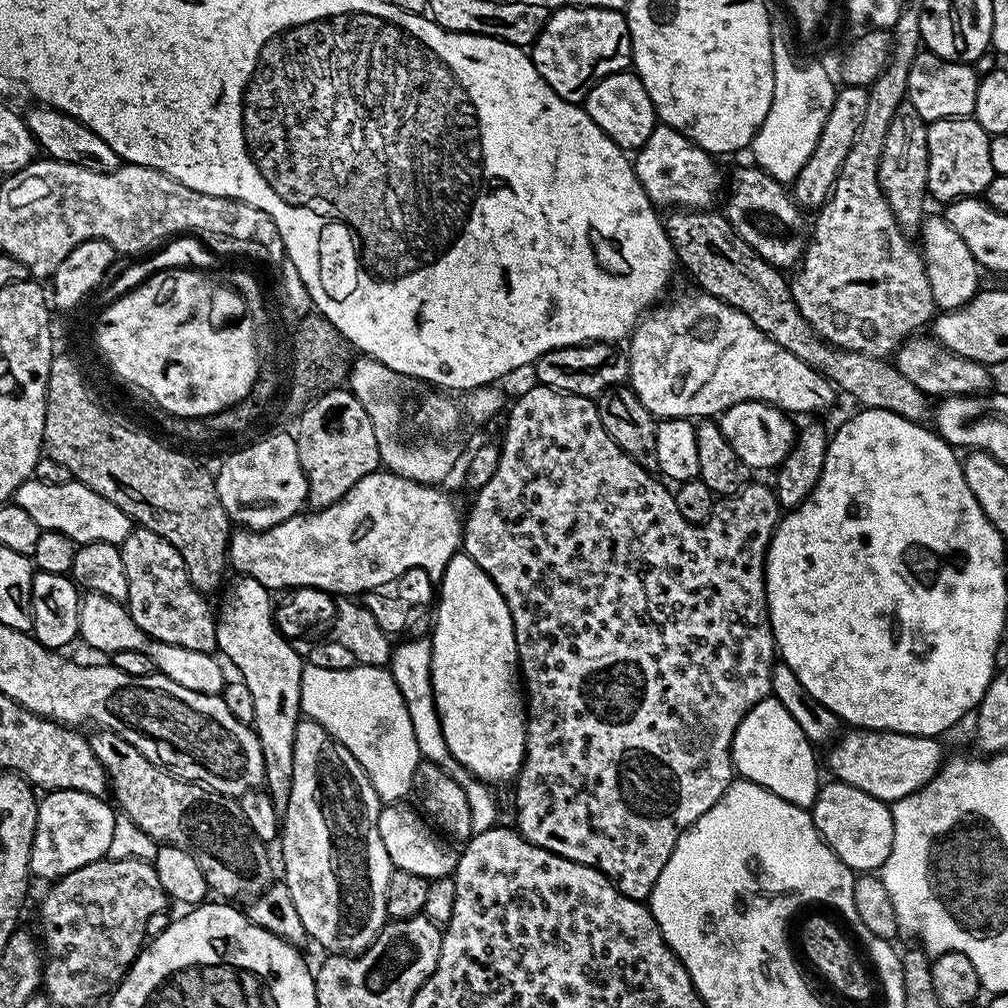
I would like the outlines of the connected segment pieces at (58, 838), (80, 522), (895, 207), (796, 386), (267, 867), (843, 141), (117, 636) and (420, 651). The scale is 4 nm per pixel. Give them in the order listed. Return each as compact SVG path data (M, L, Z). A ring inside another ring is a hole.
M52 790L47 793L48 796L39 801L36 805L38 810L38 822L34 830L34 842L32 843L32 853L30 854L30 866L32 867L33 877L55 882L61 876L70 874L82 866L86 866L95 860L103 860L110 850L110 837L114 835L114 822L117 813L113 805L107 804L107 799L91 796L78 790Z
M35 478L30 479L18 486L14 503L26 510L26 514L30 514L34 522L38 522L40 529L66 534L77 545L106 542L119 546L132 533L134 527L134 521L122 509L114 506L114 502L94 494L94 490L86 485L75 482L47 484Z
M909 102L894 110L890 130L886 130L886 142L882 142L882 154L878 162L878 182L898 226L905 234L916 234L924 222L924 200L928 195L928 124L924 122Z
M693 292L682 294L668 304L661 303L653 307L637 321L628 338L628 382L652 416L660 420L707 419L718 416L740 401L761 400L788 414L816 412L833 404L838 394L835 385L827 377L816 372L785 347L778 346L736 307L707 292Z
M96 730L96 733L91 733L88 736L88 744L94 750L94 754L98 758L98 762L102 762L102 766L108 772L110 781L111 795L116 795L115 803L120 803L119 811L134 821L138 826L142 826L142 830L146 830L152 838L157 842L157 845L163 846L169 844L170 846L178 846L182 850L186 850L196 861L198 866L202 866L204 876L208 880L208 887L213 893L217 892L217 897L232 898L228 896L250 896L249 898L263 897L264 893L272 887L274 877L272 877L272 864L268 861L268 848L269 845L265 841L258 838L258 834L254 834L254 830L250 828L250 822L246 822L246 814L242 814L242 806L239 799L235 796L227 796L221 792L216 792L212 788L205 788L204 785L187 780L180 779L179 776L173 776L167 768L156 763L155 760L146 758L136 749L130 742L126 742L126 738L122 738L117 732L109 732L107 730Z
M848 84L836 93L830 106L830 114L826 114L826 126L822 126L822 134L818 134L818 142L814 146L814 154L806 158L806 166L796 175L790 191L801 209L816 210L832 193L834 182L842 170L842 162L846 162L846 154L850 154L850 146L854 146L854 138L858 138L858 126L862 126L862 117L866 114L868 88Z
M88 592L80 602L80 634L79 639L85 640L92 648L97 648L100 652L111 654L113 652L141 652L152 659L155 671L161 676L170 678L170 682L178 682L178 686L186 686L186 690L198 690L202 694L219 696L224 691L226 675L224 668L210 652L199 652L198 650L186 650L182 646L170 646L161 640L153 640L134 622L134 618L129 614L127 607L121 601L111 600L97 592Z
M404 640L393 647L390 652L390 671L394 682L398 682L398 690L402 690L402 698L406 702L406 710L410 710L410 726L414 726L414 738L418 742L418 750L425 761L439 764L449 770L457 767L454 754L450 754L450 746L446 746L446 738L442 734L442 722L436 709L436 695L432 689L432 641Z

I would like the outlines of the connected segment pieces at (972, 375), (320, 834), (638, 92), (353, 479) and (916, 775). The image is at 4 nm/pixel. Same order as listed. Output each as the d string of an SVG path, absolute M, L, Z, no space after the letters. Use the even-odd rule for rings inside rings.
M913 334L904 340L894 353L894 363L898 370L902 370L902 375L909 382L914 382L914 386L918 386L918 390L925 392L929 398L946 396L971 398L979 392L987 393L993 387L992 376L988 373L991 372L989 365L979 364L977 360L970 358L962 358L962 354L954 354L949 348L942 346L939 340L920 335L924 334Z
M307 718L300 720L294 734L293 758L293 789L290 790L290 802L283 805L282 808L282 835L278 840L280 852L284 855L282 883L289 888L290 897L294 900L294 907L298 910L302 925L313 941L317 940L322 947L328 948L324 950L332 954L359 954L365 952L374 942L374 938L378 938L378 934L390 919L386 910L386 888L390 886L390 878L394 869L390 858L386 854L386 846L382 846L382 834L378 834L378 818L380 817L382 801L378 798L366 770L362 770L362 766L356 761L354 754L350 754L350 750L346 750L346 746L342 746L334 740L332 735L316 720Z
M632 70L615 72L602 78L590 89L586 99L582 101L582 107L588 113L588 117L619 148L625 150L641 148L646 138L650 138L650 134L658 126L654 102L650 102L650 94L646 94L646 86L642 86L640 77Z
M341 386L333 392L322 394L300 413L298 423L300 425L294 428L294 435L298 458L308 479L306 504L309 509L325 508L338 502L359 480L381 467L378 441L374 439L374 422L370 422L370 414L366 414L362 402L358 402L358 398L347 387Z
M871 728L848 730L827 749L828 768L837 781L857 787L876 799L895 802L927 788L936 778L946 759L940 743L934 736L911 736Z

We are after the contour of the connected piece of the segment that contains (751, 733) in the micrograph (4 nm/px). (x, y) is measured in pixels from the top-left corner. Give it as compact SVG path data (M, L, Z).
M769 698L758 702L742 718L732 739L732 766L751 784L808 810L813 807L822 785L820 772L816 769L816 752L806 734L802 734L802 726L790 718L790 710L786 710L782 702Z

